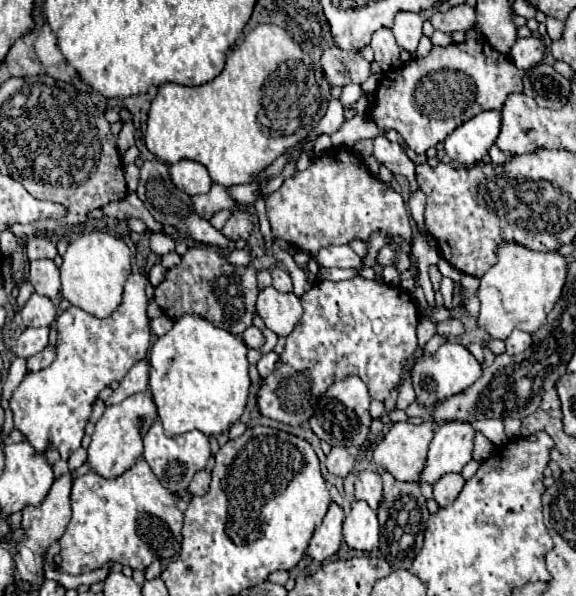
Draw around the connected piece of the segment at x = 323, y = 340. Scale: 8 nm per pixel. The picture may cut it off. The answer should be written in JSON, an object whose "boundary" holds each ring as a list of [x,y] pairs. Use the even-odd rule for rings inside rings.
{"boundary":[[[355,276],[341,282],[323,280],[313,284],[313,288],[301,296],[301,306],[303,316],[287,336],[285,350],[279,356],[273,374],[261,382],[259,412],[285,424],[303,424],[313,414],[319,394],[323,394],[323,390],[327,390],[333,380],[345,378],[347,374],[357,374],[367,384],[371,398],[385,400],[389,392],[399,384],[407,358],[411,358],[417,350],[415,328],[419,316],[411,296],[399,286],[389,286],[385,282]]]}

